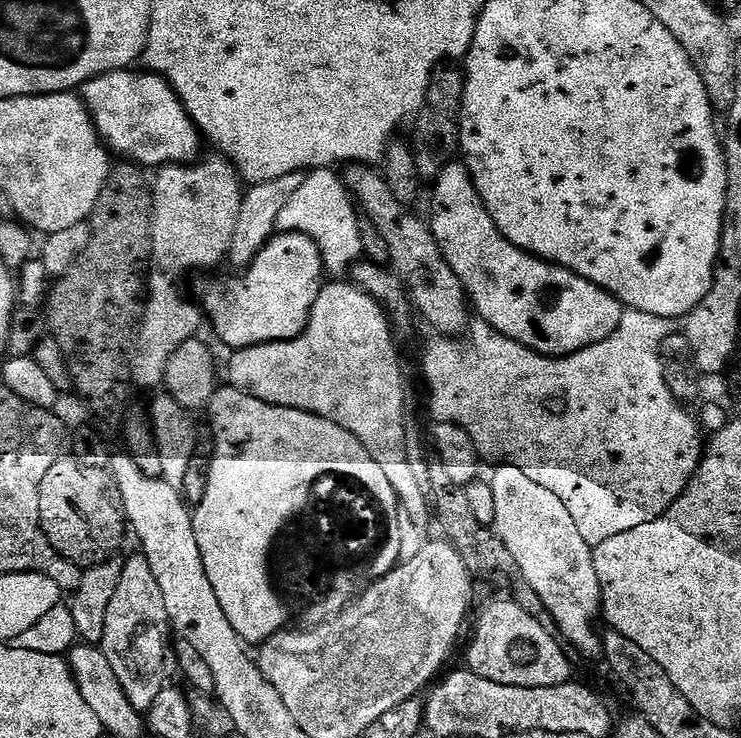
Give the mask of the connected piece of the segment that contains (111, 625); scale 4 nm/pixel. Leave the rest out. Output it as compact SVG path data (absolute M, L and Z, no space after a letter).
M143 554L135 555L123 563L118 590L106 612L102 647L106 658L110 658L110 666L114 666L114 674L118 674L118 680L126 690L126 698L130 698L130 706L146 714L150 706L154 706L154 698L170 687L175 681L172 679L177 679L178 669L172 619L166 614L166 601L162 599L158 578L154 578L148 559Z

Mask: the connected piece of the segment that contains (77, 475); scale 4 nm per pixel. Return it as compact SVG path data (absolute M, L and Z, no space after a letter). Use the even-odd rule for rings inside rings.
M64 454L46 470L40 487L40 529L55 552L85 570L106 564L121 555L124 531L129 528L122 490L108 468L84 466L75 456Z

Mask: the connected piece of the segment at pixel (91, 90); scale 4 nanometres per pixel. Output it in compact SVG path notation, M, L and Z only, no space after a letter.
M147 70L136 71L107 72L95 76L93 80L88 80L82 85L82 99L92 116L93 124L96 125L97 134L115 155L117 152L118 155L124 156L120 158L144 170L149 170L148 168L159 170L166 164L187 164L195 161L201 155L202 133L188 115L180 95L172 89L172 85L163 76Z

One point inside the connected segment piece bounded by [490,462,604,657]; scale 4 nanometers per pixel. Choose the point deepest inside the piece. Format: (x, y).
(550, 554)

